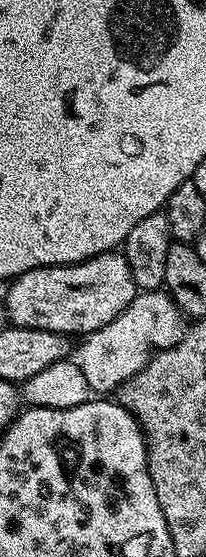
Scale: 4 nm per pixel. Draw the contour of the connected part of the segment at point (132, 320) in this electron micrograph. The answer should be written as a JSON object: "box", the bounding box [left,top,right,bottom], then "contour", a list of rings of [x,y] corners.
{"box":[75,289,187,396],"contour":[[[164,289],[139,292],[111,324],[103,324],[103,328],[92,330],[80,339],[81,347],[78,350],[76,347],[75,361],[90,391],[97,396],[109,396],[128,378],[139,373],[158,350],[178,346],[186,329],[187,319],[168,292]]]}

